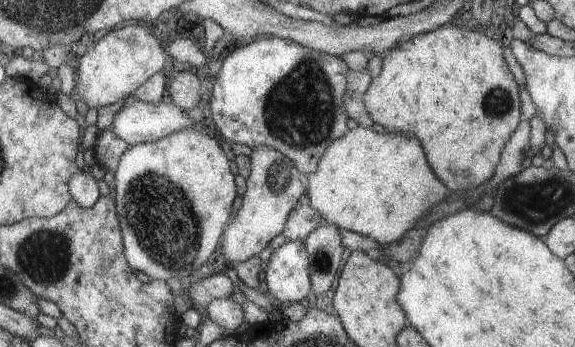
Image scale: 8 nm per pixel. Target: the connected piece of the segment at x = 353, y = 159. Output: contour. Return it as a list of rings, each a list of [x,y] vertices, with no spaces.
[[[360,126],[346,131],[340,139],[334,139],[322,154],[317,170],[305,176],[304,180],[310,207],[320,213],[325,223],[369,237],[380,245],[400,241],[404,231],[410,231],[416,219],[420,221],[420,215],[439,208],[441,201],[450,195],[449,190],[430,171],[422,147],[414,137],[388,132],[380,134],[372,128]]]

